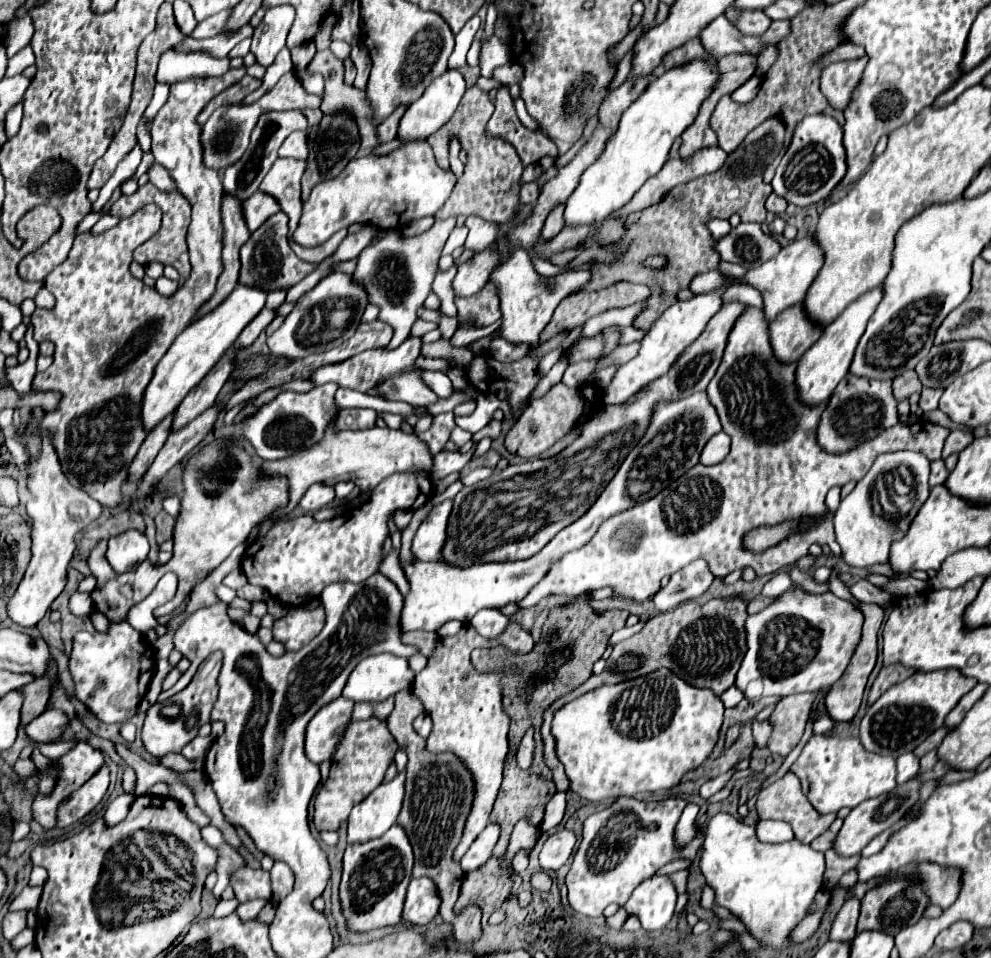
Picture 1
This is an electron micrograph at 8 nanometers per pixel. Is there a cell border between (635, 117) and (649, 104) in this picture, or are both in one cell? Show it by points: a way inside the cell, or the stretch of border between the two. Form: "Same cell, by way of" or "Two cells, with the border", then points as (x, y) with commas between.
Same cell, by way of (641, 110)

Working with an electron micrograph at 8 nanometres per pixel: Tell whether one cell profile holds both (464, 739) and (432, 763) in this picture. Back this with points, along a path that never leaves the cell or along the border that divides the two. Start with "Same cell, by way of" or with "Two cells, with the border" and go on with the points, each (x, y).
Two cells, with the border (426, 739), (427, 750), (434, 753), (454, 752), (465, 763), (471, 774), (473, 774), (475, 799), (462, 837)

